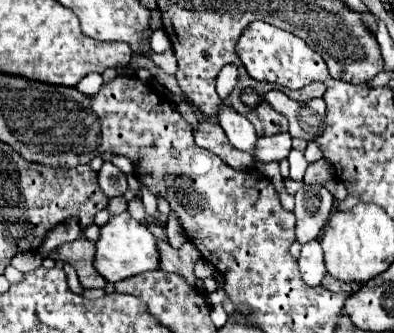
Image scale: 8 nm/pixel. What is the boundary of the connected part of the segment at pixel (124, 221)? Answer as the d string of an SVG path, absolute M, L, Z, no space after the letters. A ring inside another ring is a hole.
M128 211L122 215L114 215L102 229L100 229L100 239L96 241L96 269L98 273L110 281L122 281L146 271L154 271L160 267L160 251L158 251L158 241L152 235L152 231L136 221Z

